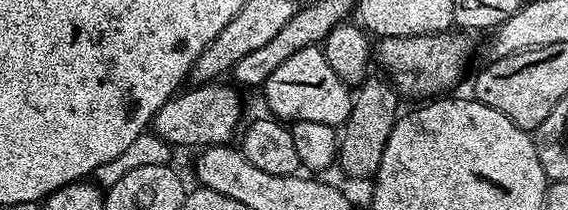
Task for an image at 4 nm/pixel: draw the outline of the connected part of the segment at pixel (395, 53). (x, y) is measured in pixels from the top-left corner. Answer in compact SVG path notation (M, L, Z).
M449 31L447 33L435 33L434 35L418 35L417 37L381 37L375 42L374 45L374 61L380 64L379 72L386 75L387 80L392 82L392 85L395 87L397 93L403 95L405 98L408 97L424 97L420 99L432 99L437 95L447 94L449 91L455 90L452 89L460 81L460 76L468 69L468 60L472 57L472 41L467 32L464 31Z

